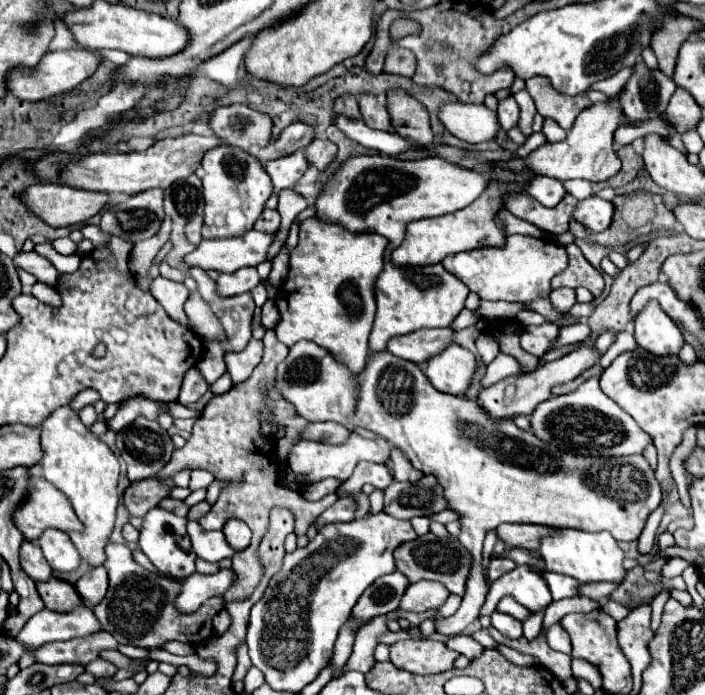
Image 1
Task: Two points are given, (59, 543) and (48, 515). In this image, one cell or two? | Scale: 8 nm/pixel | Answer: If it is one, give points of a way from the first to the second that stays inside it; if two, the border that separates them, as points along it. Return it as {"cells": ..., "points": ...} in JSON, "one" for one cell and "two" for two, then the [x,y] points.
{"cells":"two","points":[[36,542],[36,540],[40,537],[40,534],[43,534],[47,529],[50,528],[60,529],[61,531],[68,532]]}

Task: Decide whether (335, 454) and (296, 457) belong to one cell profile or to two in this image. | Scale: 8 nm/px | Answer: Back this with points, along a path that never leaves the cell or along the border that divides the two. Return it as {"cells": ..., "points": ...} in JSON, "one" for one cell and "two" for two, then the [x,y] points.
{"cells":"one","points":[[315,459]]}

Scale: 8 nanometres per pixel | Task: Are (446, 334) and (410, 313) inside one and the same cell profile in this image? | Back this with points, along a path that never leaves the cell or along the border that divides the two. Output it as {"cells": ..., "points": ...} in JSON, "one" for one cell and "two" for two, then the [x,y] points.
{"cells":"two","points":[[386,350],[387,343],[391,340],[391,337],[414,333],[415,331],[424,328],[450,327]]}

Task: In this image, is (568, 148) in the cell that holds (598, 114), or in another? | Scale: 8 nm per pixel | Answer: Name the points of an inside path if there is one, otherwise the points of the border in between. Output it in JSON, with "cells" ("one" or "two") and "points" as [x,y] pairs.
{"cells":"one","points":[[569,149]]}

